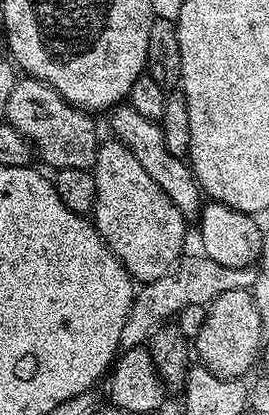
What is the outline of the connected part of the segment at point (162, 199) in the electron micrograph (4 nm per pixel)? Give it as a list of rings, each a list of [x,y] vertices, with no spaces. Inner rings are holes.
[[[114,138],[108,141],[108,144],[107,141],[100,143],[99,151],[95,153],[93,171],[97,194],[93,223],[132,281],[148,284],[172,271],[184,255],[185,221],[161,186],[145,174],[145,166],[137,162],[135,155],[121,141]]]

